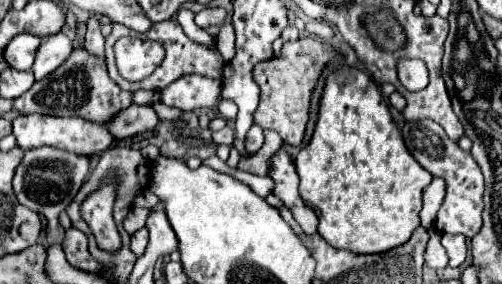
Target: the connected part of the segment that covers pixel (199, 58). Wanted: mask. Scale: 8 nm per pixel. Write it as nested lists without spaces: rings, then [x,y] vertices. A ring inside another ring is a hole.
[[[176,19],[166,21],[166,23],[156,23],[156,25],[152,25],[152,29],[146,31],[146,33],[136,33],[136,31],[130,31],[128,27],[122,27],[122,25],[114,23],[112,33],[106,37],[106,63],[108,63],[110,79],[112,79],[120,89],[124,89],[124,91],[138,91],[138,89],[162,91],[162,89],[168,87],[172,81],[176,81],[180,75],[188,75],[188,73],[200,73],[200,75],[206,75],[206,77],[212,77],[212,79],[222,79],[222,75],[224,75],[224,59],[222,59],[218,47],[216,47],[216,45],[202,45],[202,43],[192,41],[190,37],[184,35],[184,31],[182,31],[182,27],[178,25]],[[122,35],[142,37],[142,39],[154,39],[154,41],[162,41],[162,43],[164,43],[164,47],[166,47],[164,63],[162,63],[148,79],[138,81],[138,83],[130,83],[130,81],[124,81],[124,79],[118,75],[118,69],[114,69],[114,53],[112,53],[112,47],[114,47],[114,43],[116,43]]]

